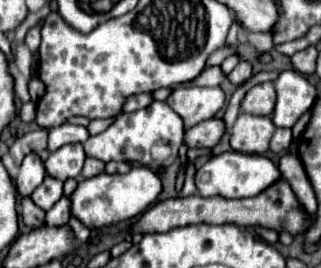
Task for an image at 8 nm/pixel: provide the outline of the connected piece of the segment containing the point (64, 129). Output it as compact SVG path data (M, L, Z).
M63 123L55 129L49 129L49 151L57 151L69 143L85 143L89 139L89 131L81 125Z

